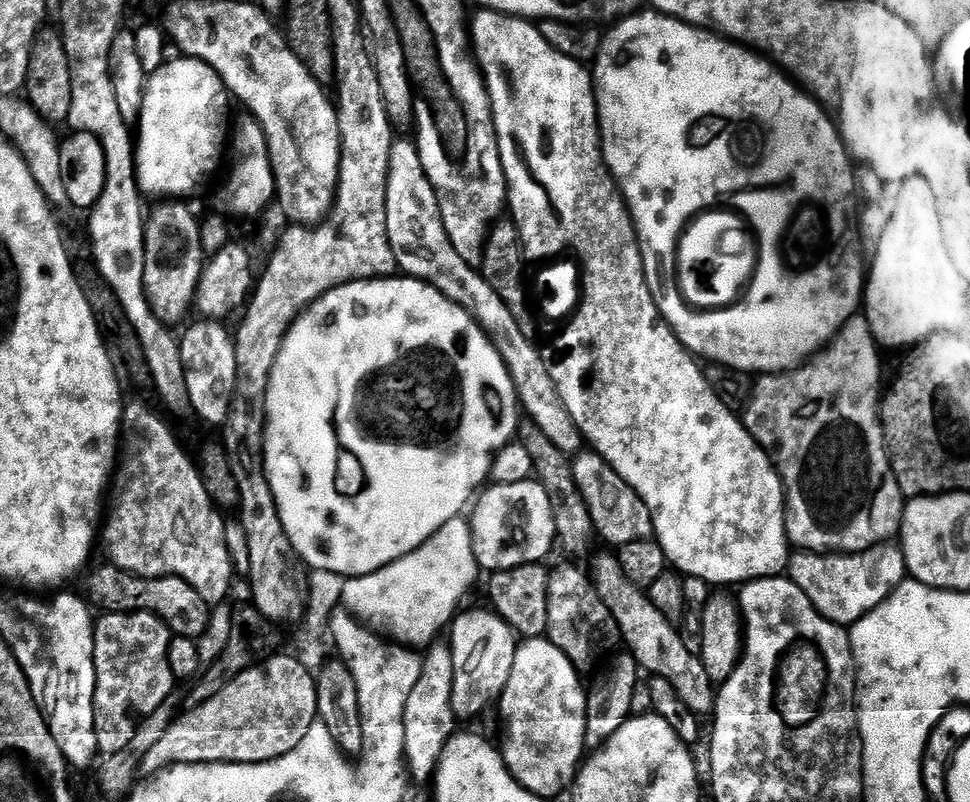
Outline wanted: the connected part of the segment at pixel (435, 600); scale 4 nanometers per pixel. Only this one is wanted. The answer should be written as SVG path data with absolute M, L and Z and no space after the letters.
M453 518L410 554L365 576L345 579L342 604L361 625L389 636L387 639L397 645L427 645L428 638L456 616L460 599L471 590L476 572L469 525Z

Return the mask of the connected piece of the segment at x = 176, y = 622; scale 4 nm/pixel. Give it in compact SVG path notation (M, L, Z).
M115 566L108 568L96 568L89 571L88 592L86 596L98 607L109 612L152 612L160 617L173 633L180 636L192 636L199 638L208 629L210 615L209 605L204 603L196 591L186 581L177 576L159 576L149 580L147 576L133 576L131 572L123 572Z

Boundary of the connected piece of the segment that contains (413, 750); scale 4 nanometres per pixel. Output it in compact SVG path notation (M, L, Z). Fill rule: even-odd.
M447 643L434 644L427 649L429 652L424 660L424 668L420 678L412 690L407 691L403 712L404 755L407 769L411 775L435 775L441 750L456 730L456 726L454 726L456 717L450 704L454 678L451 652ZM432 692L436 692L436 700L432 700Z

